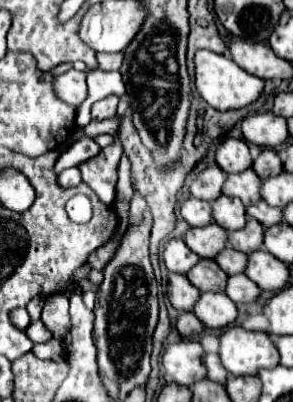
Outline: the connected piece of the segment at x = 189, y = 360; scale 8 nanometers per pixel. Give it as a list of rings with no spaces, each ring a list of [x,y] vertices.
[[[182,339],[180,343],[172,343],[166,347],[162,355],[162,365],[166,373],[178,385],[194,385],[206,377],[206,367],[202,363],[204,349],[194,339]]]

